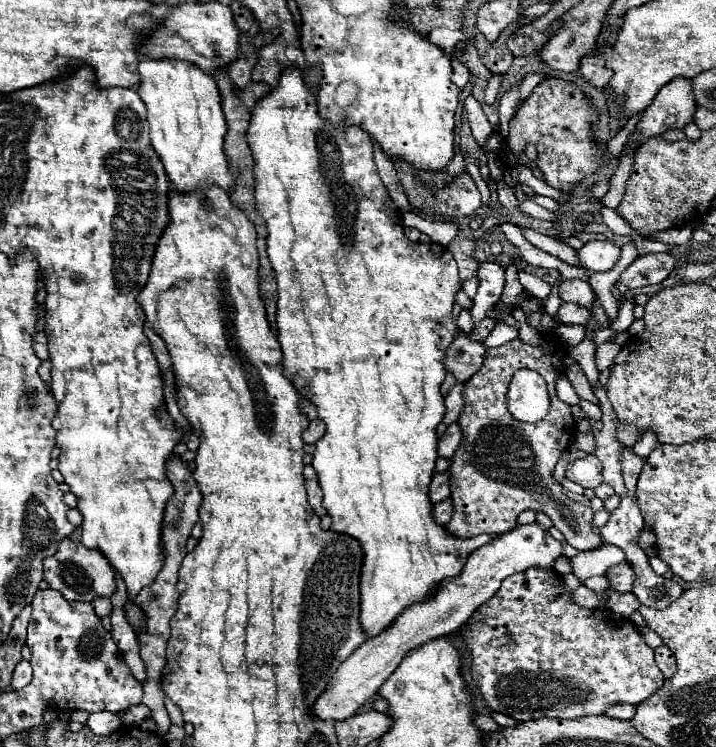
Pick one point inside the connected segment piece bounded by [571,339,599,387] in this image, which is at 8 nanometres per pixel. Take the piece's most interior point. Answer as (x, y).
(584, 353)

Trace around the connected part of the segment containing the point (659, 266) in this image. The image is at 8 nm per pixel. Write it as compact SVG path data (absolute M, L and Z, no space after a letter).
M651 253L637 257L619 277L627 289L639 289L641 286L657 285L669 277L677 267L677 257L671 253Z

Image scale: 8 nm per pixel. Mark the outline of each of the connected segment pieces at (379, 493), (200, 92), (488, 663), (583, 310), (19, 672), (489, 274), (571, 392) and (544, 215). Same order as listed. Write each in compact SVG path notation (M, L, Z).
M299 67L283 69L279 83L273 91L269 91L265 97L261 97L253 111L251 111L251 123L247 129L247 143L251 149L251 155L255 159L253 177L255 177L255 203L257 213L263 217L267 225L267 255L275 271L277 279L277 339L283 349L283 367L289 379L301 389L309 401L313 401L319 409L319 417L325 423L325 435L315 443L313 451L313 467L319 475L319 483L323 489L323 507L331 515L333 523L331 529L337 533L349 533L351 537L359 539L363 545L365 561L363 561L363 573L361 573L361 625L363 631L371 637L375 633L381 633L391 621L411 603L417 603L425 599L445 577L453 577L459 573L475 549L481 545L493 541L497 535L479 535L471 539L457 539L449 535L441 525L437 525L431 517L431 501L427 497L429 483L435 469L437 459L437 435L435 429L441 423L445 415L443 395L439 391L443 379L445 379L445 365L443 355L445 349L451 345L457 323L449 317L451 307L455 303L455 293L461 287L461 279L457 273L457 263L451 255L451 251L443 245L425 245L425 243L413 243L405 237L399 209L393 205L385 185L381 183L377 175L377 167L373 161L373 145L369 139L369 133L363 131L359 125L349 125L345 121L339 121L335 127L319 117L317 111L317 97L307 85L303 71Z
M139 57L139 75L141 83L137 87L139 97L147 105L147 121L151 127L151 145L161 157L165 171L175 185L177 191L189 193L201 185L221 185L225 191L235 183L235 173L229 171L227 159L223 153L223 137L225 137L225 117L221 109L221 93L209 73L199 69L197 65L181 59L153 59Z
M529 567L509 575L501 589L475 609L459 635L471 651L471 677L489 709L505 713L515 721L581 715L603 715L615 703L639 705L655 693L665 677L655 663L655 651L645 643L637 625L611 609L587 609L571 599L573 591L563 585L553 569Z
M563 303L559 307L559 321L567 323L567 325L587 325L591 313L587 307L579 305L579 303Z
M21 659L21 661L17 663L17 667L15 667L15 671L13 671L11 687L13 687L13 689L21 689L21 687L25 687L29 681L31 681L31 665L29 665L29 661Z
M493 261L479 263L479 267L477 267L479 291L473 299L475 305L471 309L471 319L473 319L475 327L487 317L487 311L491 311L493 305L499 301L499 295L501 295L503 285L505 285L503 273L505 273L505 269Z
M561 375L557 381L557 397L569 405L579 405L579 401L581 401L579 395L575 393L575 389L571 387L571 383L565 379L565 375Z
M526 200L524 202L518 201L519 210L526 213L534 218L541 220L555 222L557 221L557 215L541 206L536 204L532 200Z

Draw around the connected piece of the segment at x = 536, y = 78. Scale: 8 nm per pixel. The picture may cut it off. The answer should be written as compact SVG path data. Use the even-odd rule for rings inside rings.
M527 73L525 77L523 77L523 81L521 81L521 85L519 85L519 89L521 89L521 99L527 99L529 95L531 95L531 91L543 81L543 79L547 79L547 75L545 73Z

